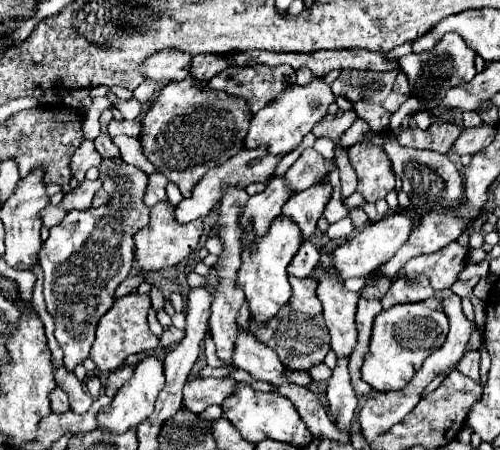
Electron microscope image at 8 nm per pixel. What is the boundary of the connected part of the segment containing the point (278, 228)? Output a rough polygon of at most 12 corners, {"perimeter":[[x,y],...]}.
{"perimeter":[[277,217],[257,241],[243,243],[237,285],[251,319],[265,323],[289,303],[287,265],[301,233]]}

